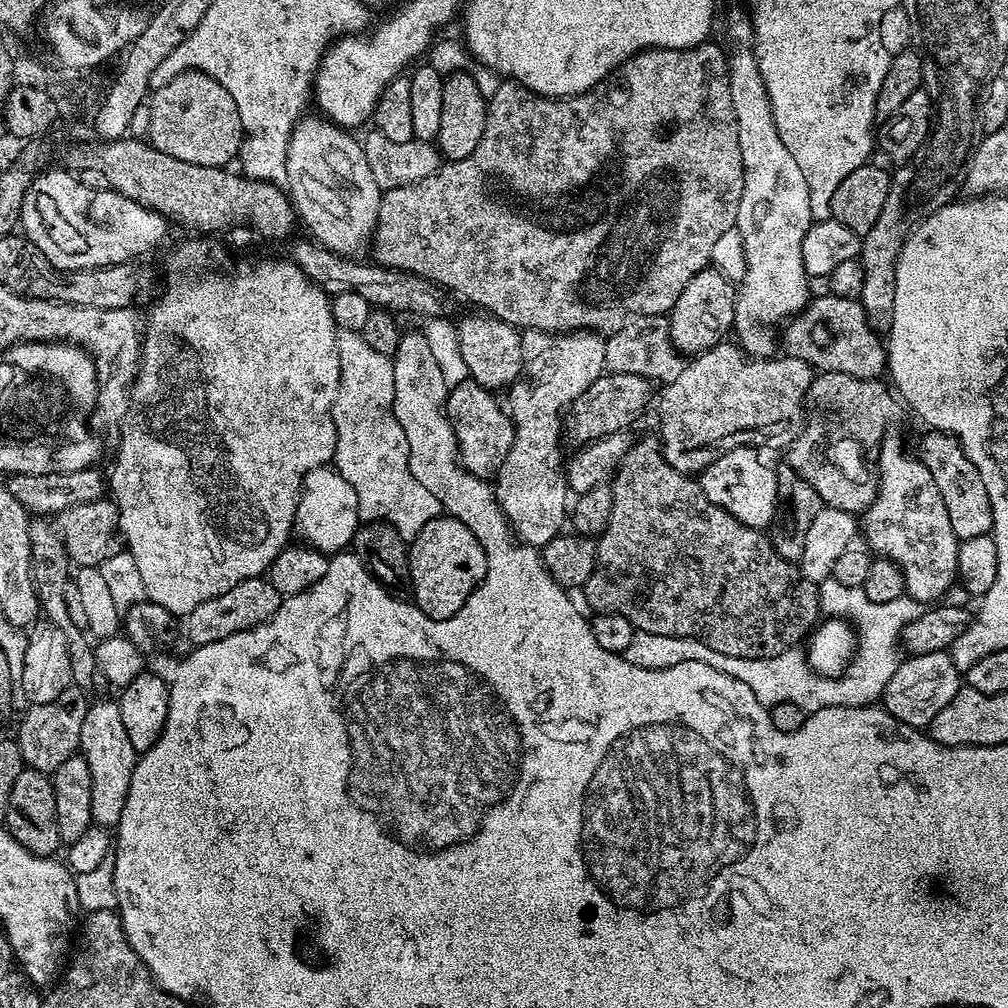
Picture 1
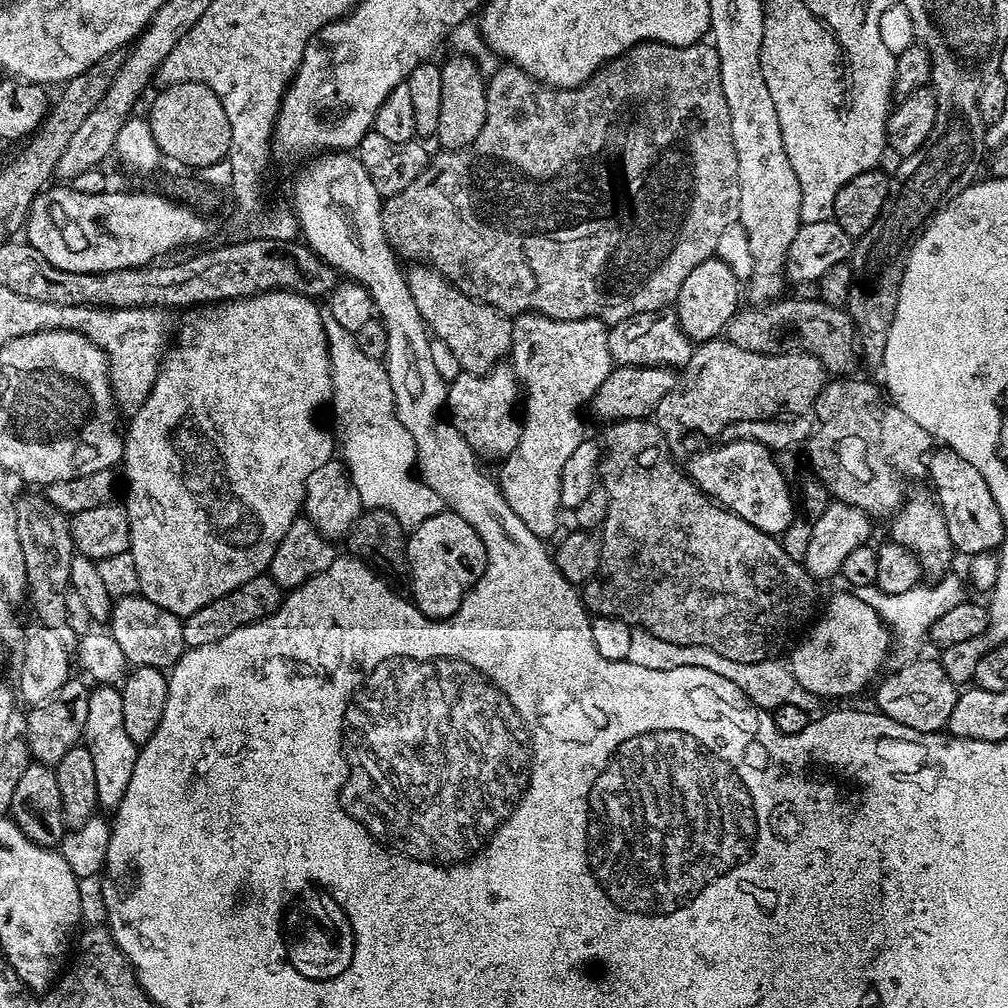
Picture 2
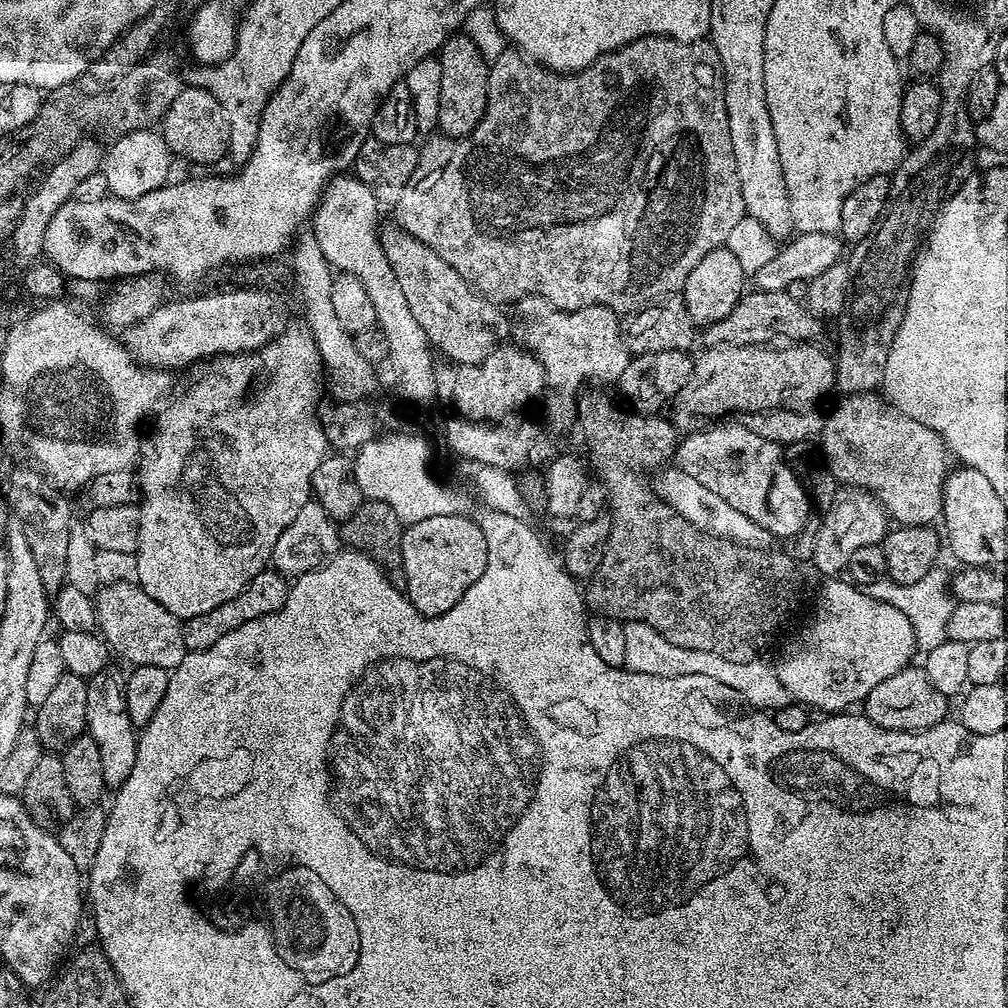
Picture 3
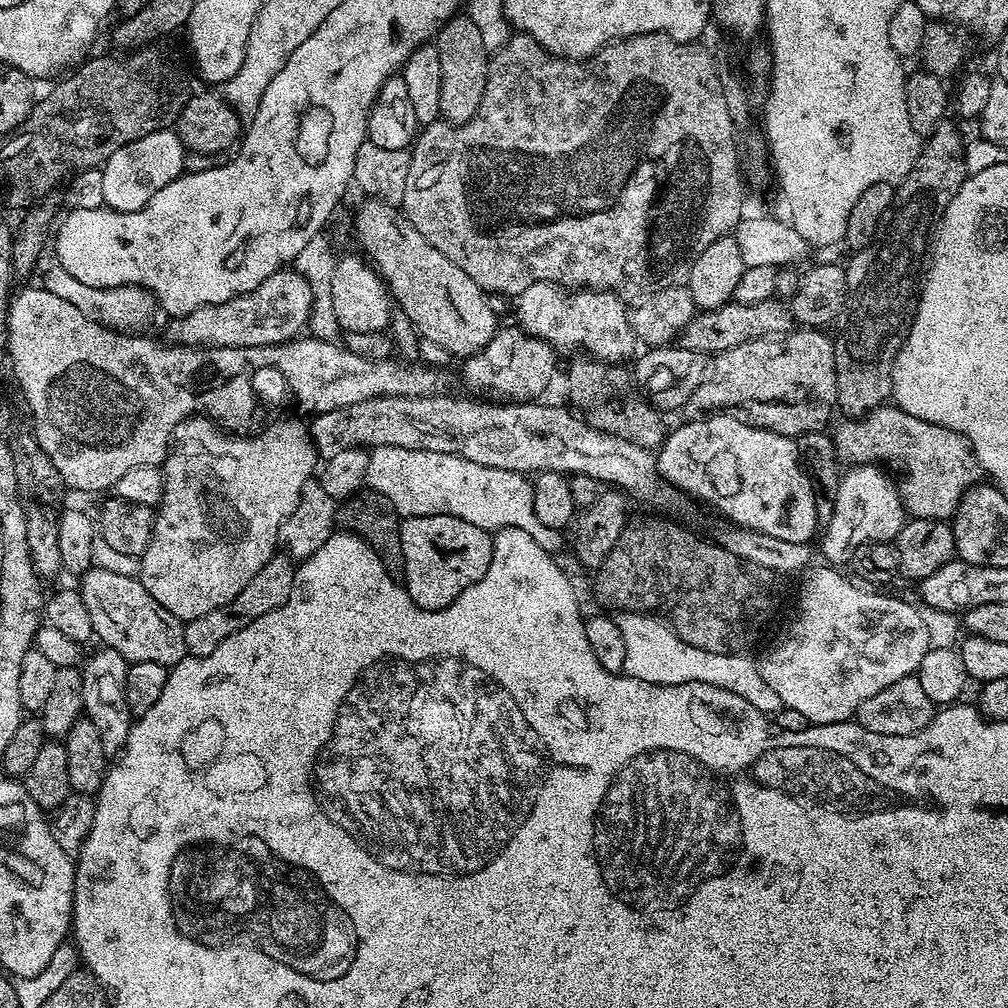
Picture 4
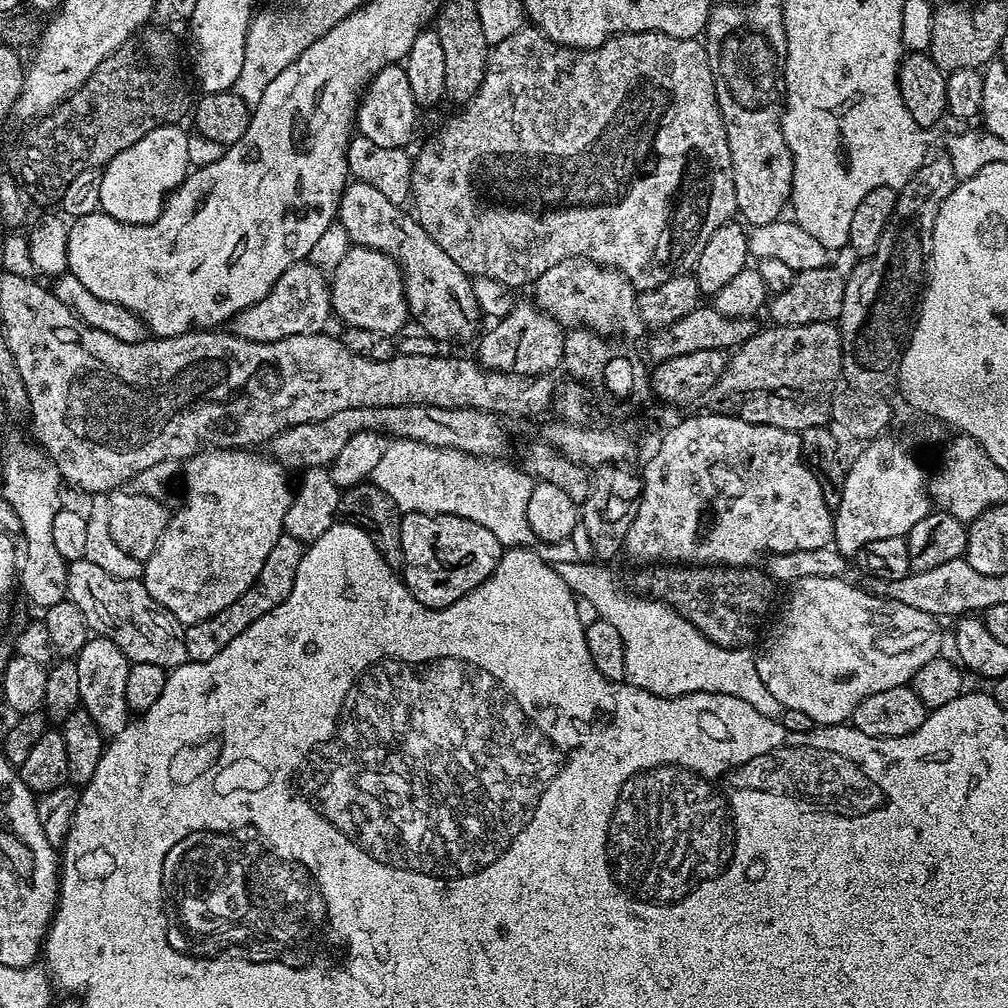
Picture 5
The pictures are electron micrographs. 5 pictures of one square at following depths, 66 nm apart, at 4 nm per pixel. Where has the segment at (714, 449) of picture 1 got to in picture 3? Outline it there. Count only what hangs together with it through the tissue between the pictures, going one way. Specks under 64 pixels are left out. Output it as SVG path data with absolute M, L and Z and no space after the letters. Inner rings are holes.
M792 342L787 346L765 346L763 344L751 344L750 346L730 346L729 344L713 344L705 347L704 353L699 357L698 355L692 362L692 373L690 374L690 382L686 382L686 386L682 386L682 390L678 390L674 407L680 416L716 416L712 418L724 418L727 414L734 414L739 408L764 408L764 406L774 406L778 402L782 402L786 398L786 404L792 400L794 406L798 408L806 408L808 404L812 404L817 400L821 405L825 403L826 394L824 392L833 391L836 388L836 362L831 355L828 356L820 349L821 345L816 342Z

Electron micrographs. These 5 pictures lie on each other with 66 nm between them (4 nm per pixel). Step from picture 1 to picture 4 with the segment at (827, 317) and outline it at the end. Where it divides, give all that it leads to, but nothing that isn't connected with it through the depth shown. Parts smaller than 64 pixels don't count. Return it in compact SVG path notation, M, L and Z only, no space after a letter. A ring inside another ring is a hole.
M773 298L753 304L729 302L709 312L697 311L680 333L678 344L686 350L715 354L730 350L734 346L742 346L742 342L750 342L763 336L783 336L784 333L793 331L793 328L792 313L779 299Z

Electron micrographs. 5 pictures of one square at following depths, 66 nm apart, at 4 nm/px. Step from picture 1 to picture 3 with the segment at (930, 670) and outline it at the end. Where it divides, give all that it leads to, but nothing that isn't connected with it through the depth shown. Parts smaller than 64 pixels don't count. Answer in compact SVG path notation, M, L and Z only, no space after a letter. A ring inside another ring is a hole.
M910 664L890 678L886 678L884 682L879 682L878 686L865 697L862 712L870 722L886 730L921 732L940 724L947 717L948 704L948 698L933 689L923 667Z

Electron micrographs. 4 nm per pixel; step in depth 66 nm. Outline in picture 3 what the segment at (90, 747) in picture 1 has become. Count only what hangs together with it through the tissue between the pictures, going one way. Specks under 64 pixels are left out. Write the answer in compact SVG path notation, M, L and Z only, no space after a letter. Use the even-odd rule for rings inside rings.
M115 666L104 668L98 674L87 677L86 690L86 732L98 742L98 750L102 757L102 778L109 789L120 788L130 770L134 770L136 757L137 729L132 727L130 714L126 710L126 690L124 689L125 673L119 672Z

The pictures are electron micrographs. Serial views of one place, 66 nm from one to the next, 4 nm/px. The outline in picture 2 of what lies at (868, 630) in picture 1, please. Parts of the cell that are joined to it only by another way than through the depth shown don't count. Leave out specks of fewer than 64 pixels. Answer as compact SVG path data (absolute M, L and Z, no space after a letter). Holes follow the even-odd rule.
M945 574L935 582L925 583L923 586L917 586L906 590L903 594L886 594L878 590L875 586L862 586L855 589L855 595L872 607L884 621L890 626L891 635L898 641L913 640L914 643L920 644L923 640L929 639L934 622L946 614L954 606L965 603L964 588L966 584L963 579L960 580L953 574ZM643 630L633 631L630 638L630 654L628 659L638 666L646 666L650 670L675 670L678 666L702 666L706 670L714 670L714 674L722 674L722 678L730 678L738 690L745 692L759 708L769 710L789 704L802 706L809 710L815 709L818 697L807 692L796 681L795 674L787 663L779 664L779 659L763 660L757 664L746 662L730 662L730 658L722 658L722 654L714 654L709 648L698 646L678 646L674 642L662 642L662 638L654 638L654 634Z

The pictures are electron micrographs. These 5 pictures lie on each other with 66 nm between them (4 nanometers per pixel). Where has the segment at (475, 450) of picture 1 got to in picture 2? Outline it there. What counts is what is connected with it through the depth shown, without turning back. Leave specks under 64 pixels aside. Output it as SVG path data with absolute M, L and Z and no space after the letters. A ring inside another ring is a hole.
M497 366L481 376L461 371L448 385L446 415L477 457L503 462L518 446L522 420L517 412L521 396L522 389L511 367Z

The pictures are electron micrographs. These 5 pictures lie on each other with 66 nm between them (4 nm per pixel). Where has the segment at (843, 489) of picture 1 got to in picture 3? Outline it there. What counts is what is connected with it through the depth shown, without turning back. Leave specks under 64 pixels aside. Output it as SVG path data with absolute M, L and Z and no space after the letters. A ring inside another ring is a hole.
M849 392L824 417L824 429L818 437L822 464L841 485L863 488L873 493L884 511L897 525L923 528L937 523L944 515L944 483L950 471L950 449L930 426L914 422L910 414L902 414L883 395L876 392Z

